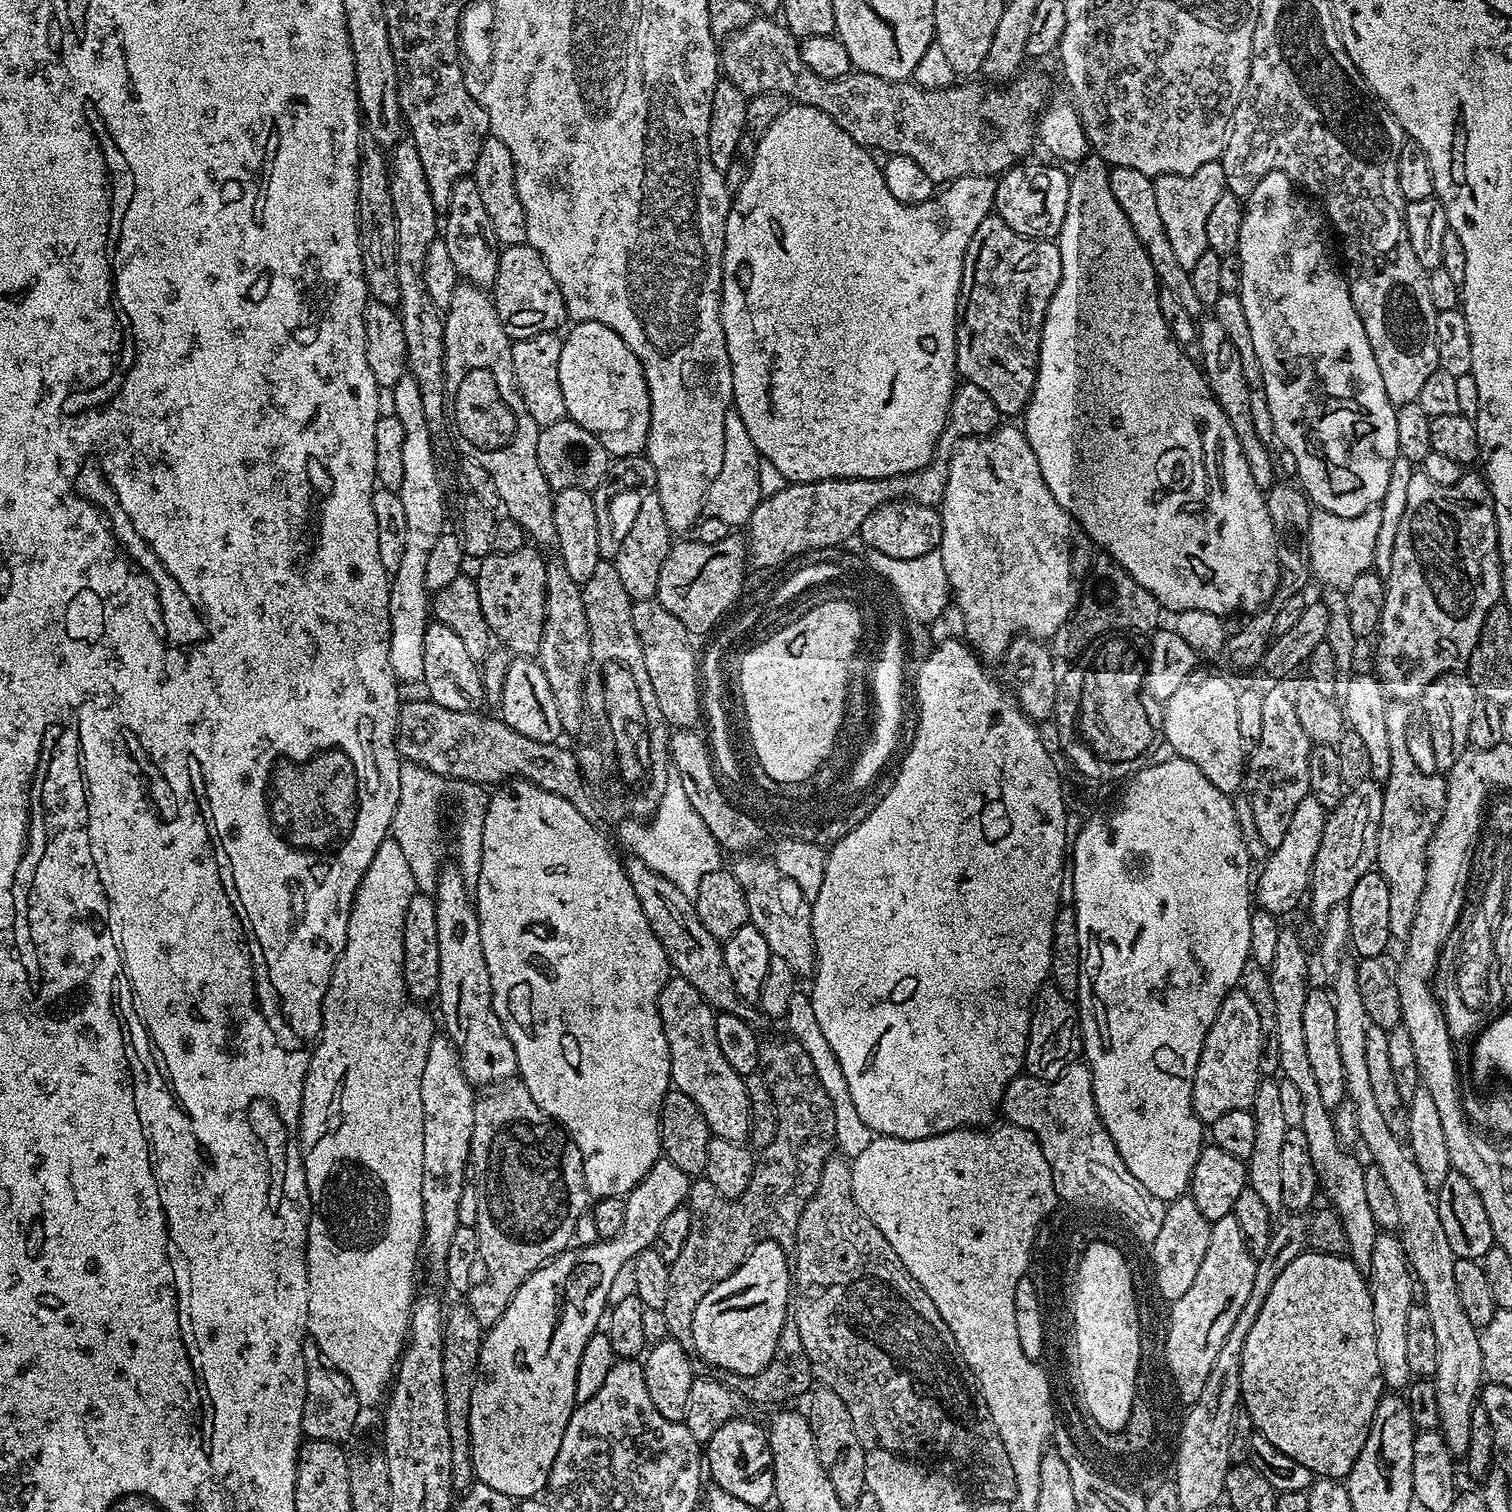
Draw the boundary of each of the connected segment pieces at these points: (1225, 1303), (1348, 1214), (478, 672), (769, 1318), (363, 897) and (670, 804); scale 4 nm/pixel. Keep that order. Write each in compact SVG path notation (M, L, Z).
M1232 1215L1211 1221L1210 1246L1206 1246L1206 1254L1202 1258L1202 1266L1198 1275L1190 1285L1190 1290L1182 1294L1182 1298L1171 1301L1168 1314L1168 1341L1166 1342L1166 1358L1168 1369L1172 1375L1172 1383L1176 1385L1176 1394L1185 1405L1191 1406L1198 1394L1202 1394L1202 1386L1206 1386L1206 1378L1210 1378L1210 1370L1214 1367L1214 1358L1218 1358L1218 1350L1222 1350L1222 1342L1226 1342L1226 1334L1230 1334L1230 1326L1234 1326L1242 1306L1246 1306L1246 1298L1250 1298L1250 1286L1254 1286L1254 1270L1257 1257L1246 1250L1246 1238L1242 1238L1242 1229L1238 1226L1238 1218Z
M1288 926L1281 927L1278 934L1278 947L1274 953L1274 962L1268 969L1270 990L1274 994L1274 1026L1278 1038L1279 1075L1283 1079L1294 1082L1294 1087L1302 1094L1302 1126L1306 1134L1306 1142L1310 1142L1310 1158L1314 1158L1316 1179L1319 1187L1328 1195L1327 1203L1333 1212L1342 1218L1342 1227L1346 1230L1348 1243L1347 1257L1358 1271L1371 1273L1371 1258L1374 1254L1374 1242L1378 1229L1374 1217L1370 1215L1370 1206L1366 1202L1366 1193L1362 1186L1365 1165L1359 1164L1352 1156L1347 1156L1345 1145L1336 1132L1333 1113L1322 1106L1322 1098L1318 1094L1318 1082L1310 1067L1310 1058L1306 1054L1305 1034L1302 1027L1302 1009L1306 1002L1306 994L1310 990L1308 984L1308 952L1300 942L1299 936L1291 932Z
M429 623L425 641L422 642L422 666L427 699L438 706L446 706L446 710L462 710L475 712L481 707L480 703L486 700L484 691L484 676L481 665L474 658L470 658L466 645L450 630L450 626Z
M773 1240L756 1244L742 1266L695 1307L693 1351L729 1375L761 1375L779 1348L791 1300L792 1264L787 1249Z
M389 836L378 846L377 853L359 883L350 920L356 920L356 928L380 928L380 932L388 932L388 936L392 936L392 928L396 928L396 936L402 936L402 931L405 930L406 909L417 891L416 881L401 847Z
M675 775L668 781L658 810L647 822L640 818L628 818L620 824L620 840L629 848L627 851L662 874L662 878L674 882L674 886L678 886L682 894L694 898L698 894L702 878L721 867L721 845L710 834L706 822L698 818L698 810L690 806L682 778Z

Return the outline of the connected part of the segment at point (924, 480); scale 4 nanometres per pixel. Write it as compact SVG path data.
M967 382L957 383L939 447L925 468L877 480L830 479L809 484L788 484L778 494L761 499L746 525L747 559L751 567L776 568L804 551L843 545L843 540L851 536L853 539L859 533L866 514L874 514L878 506L891 500L913 500L922 506L936 508L944 501L946 494L949 449L957 440L964 440L968 436L989 436L1001 424L998 406L994 406L986 390Z

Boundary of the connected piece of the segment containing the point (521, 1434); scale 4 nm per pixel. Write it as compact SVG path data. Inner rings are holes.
M663 1158L656 1160L654 1166L650 1166L646 1178L642 1178L642 1182L638 1182L638 1186L634 1186L631 1192L628 1193L624 1201L626 1222L622 1224L622 1230L619 1234L613 1240L591 1242L592 1244L586 1245L585 1248L573 1247L571 1250L565 1250L560 1255L554 1257L554 1259L549 1260L548 1263L542 1265L534 1274L530 1274L530 1278L526 1278L526 1282L522 1282L522 1286L514 1294L510 1306L506 1306L502 1318L498 1318L498 1322L485 1331L484 1345L480 1351L480 1371L476 1374L474 1394L470 1394L472 1470L475 1479L479 1483L491 1486L494 1490L502 1490L502 1494L513 1498L536 1498L541 1495L540 1491L548 1484L548 1475L551 1472L553 1475L554 1469L557 1467L560 1458L560 1447L562 1446L562 1434L566 1434L566 1426L572 1417L572 1410L577 1405L575 1378L578 1375L578 1362L582 1356L582 1350L586 1347L587 1340L598 1331L602 1321L605 1319L606 1309L609 1307L608 1295L610 1294L610 1285L614 1279L614 1274L618 1274L618 1270L621 1269L622 1265L629 1263L643 1248L651 1248L655 1245L658 1238L658 1230L662 1227L662 1221L669 1217L674 1210L682 1207L685 1201L687 1201L689 1183L689 1176L682 1170L678 1170L678 1166L674 1166L674 1162Z

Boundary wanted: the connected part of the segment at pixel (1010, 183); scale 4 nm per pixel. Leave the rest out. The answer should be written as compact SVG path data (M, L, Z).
M1021 162L1009 168L996 180L995 215L1000 216L1010 230L1034 240L1059 237L1062 222L1066 218L1066 202L1070 202L1069 173L1051 163L1028 163Z

